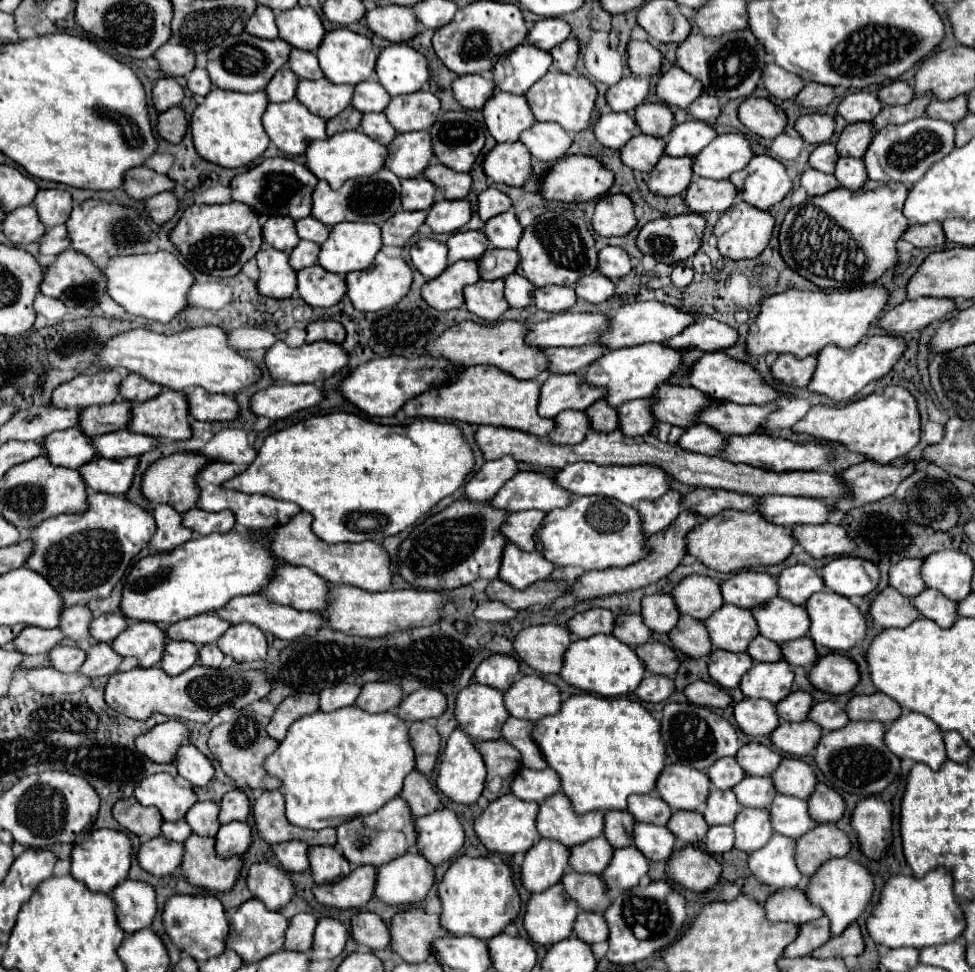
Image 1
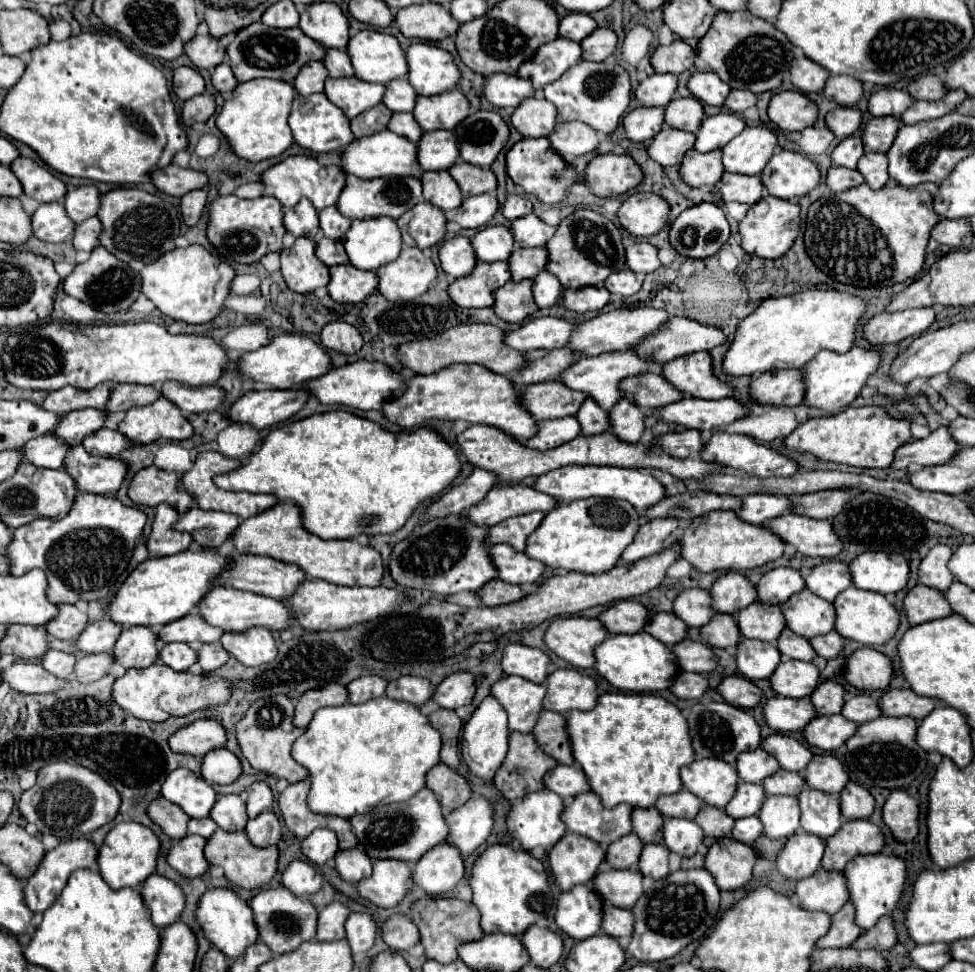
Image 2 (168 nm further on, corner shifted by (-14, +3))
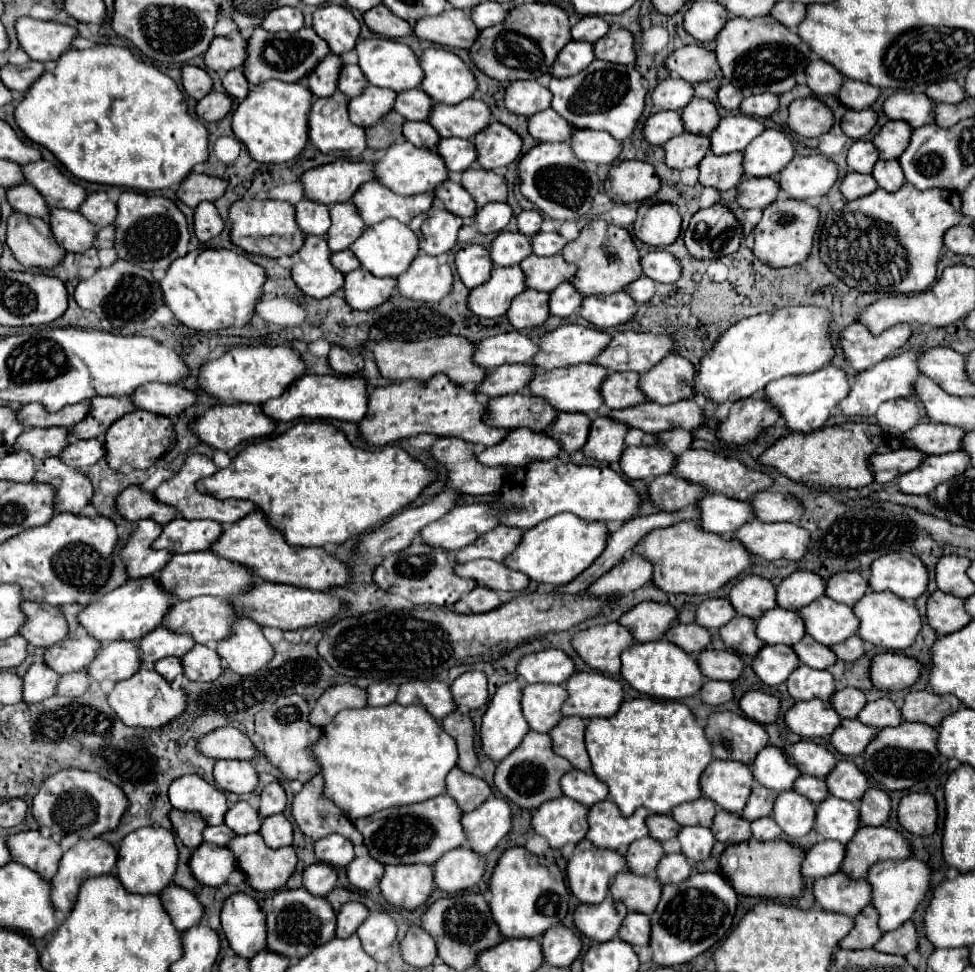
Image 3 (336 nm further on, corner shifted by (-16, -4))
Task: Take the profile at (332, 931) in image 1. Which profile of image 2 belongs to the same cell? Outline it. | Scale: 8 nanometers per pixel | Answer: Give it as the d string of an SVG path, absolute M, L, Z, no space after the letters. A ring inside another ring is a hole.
M352 912L346 920L346 938L354 954L366 954L376 940L376 922L366 912Z

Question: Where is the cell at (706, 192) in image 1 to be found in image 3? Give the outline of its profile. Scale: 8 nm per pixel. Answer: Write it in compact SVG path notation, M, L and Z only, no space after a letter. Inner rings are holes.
M754 177L754 179L746 179L742 183L738 183L738 195L736 195L736 201L742 209L752 209L752 207L758 207L758 209L764 209L768 207L776 195L780 193L780 187L776 183L776 179L772 177Z

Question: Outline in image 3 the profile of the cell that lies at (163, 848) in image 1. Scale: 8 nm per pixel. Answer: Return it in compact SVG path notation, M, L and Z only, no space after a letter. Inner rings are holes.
M202 843L198 849L194 849L188 867L194 879L208 887L220 887L236 869L234 855L226 847L218 847L212 843Z

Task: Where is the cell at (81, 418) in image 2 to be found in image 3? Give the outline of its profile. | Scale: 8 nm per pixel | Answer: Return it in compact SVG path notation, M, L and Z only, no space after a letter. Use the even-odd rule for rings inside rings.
M46 427L46 429L28 429L16 441L16 451L26 449L36 459L48 459L60 455L68 447L68 427Z

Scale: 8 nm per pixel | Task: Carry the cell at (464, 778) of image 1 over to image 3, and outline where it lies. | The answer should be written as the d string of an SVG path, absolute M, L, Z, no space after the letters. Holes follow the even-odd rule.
M510 681L506 685L502 685L492 701L488 703L488 709L482 717L482 725L480 725L480 747L482 747L482 753L494 761L494 765L500 765L500 761L504 761L522 741L522 737L526 735L526 731L530 729L524 715L522 715L522 709L520 709L520 683L518 681Z

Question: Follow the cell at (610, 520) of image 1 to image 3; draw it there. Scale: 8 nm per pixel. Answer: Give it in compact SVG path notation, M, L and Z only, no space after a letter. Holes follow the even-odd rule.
M560 513L536 527L524 531L524 537L516 551L508 555L506 565L510 569L526 573L532 581L546 585L566 585L584 573L606 549L610 531L602 521L584 521L578 515Z

